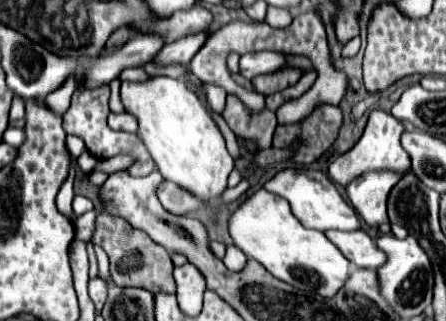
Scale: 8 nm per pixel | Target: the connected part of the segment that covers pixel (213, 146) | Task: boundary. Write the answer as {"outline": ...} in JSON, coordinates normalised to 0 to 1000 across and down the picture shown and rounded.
{"outline":[[[339,240],[325,259],[276,252],[271,308],[280,346],[307,364],[307,421],[343,489],[365,558],[424,595],[464,645],[487,651],[496,639],[496,601],[509,589],[509,558],[527,520],[527,502],[509,470],[487,383],[451,308],[428,290],[410,252],[383,240]]]}

